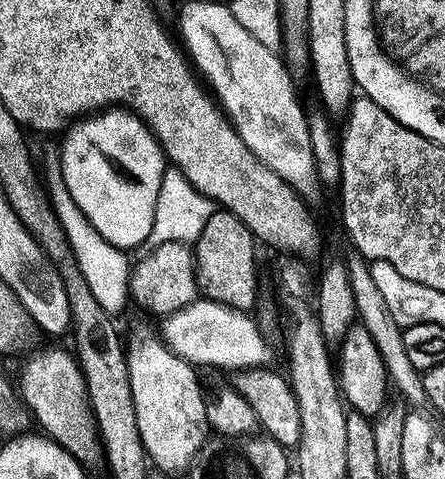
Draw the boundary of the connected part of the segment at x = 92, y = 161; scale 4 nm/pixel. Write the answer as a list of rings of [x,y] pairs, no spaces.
[[[108,108],[96,112],[67,127],[63,138],[63,151],[57,165],[63,171],[63,179],[69,188],[69,196],[85,212],[89,224],[109,240],[117,249],[131,252],[134,246],[146,243],[151,237],[153,218],[157,208],[157,192],[161,192],[161,180],[165,169],[165,155],[151,129],[138,114],[126,108]]]

